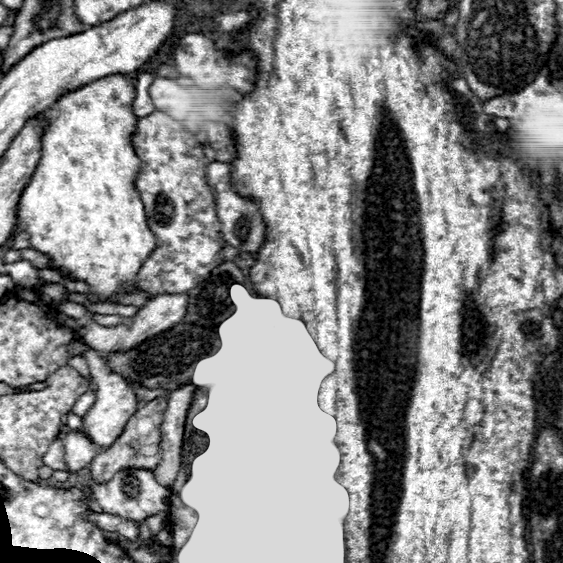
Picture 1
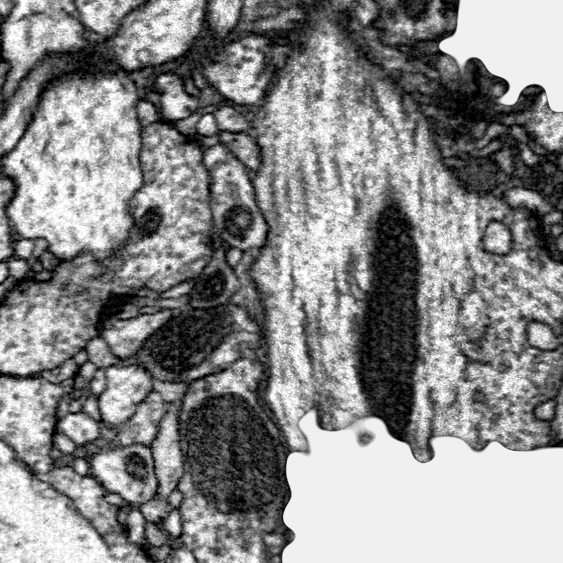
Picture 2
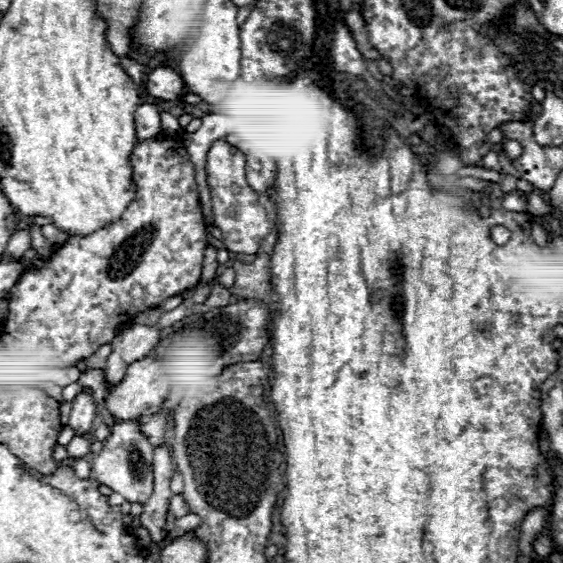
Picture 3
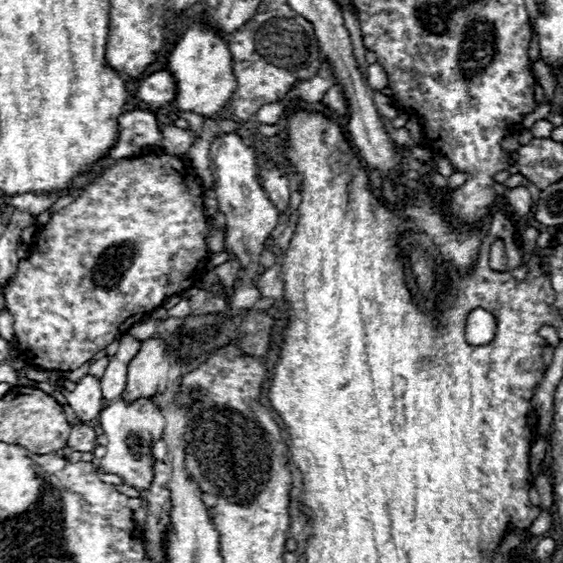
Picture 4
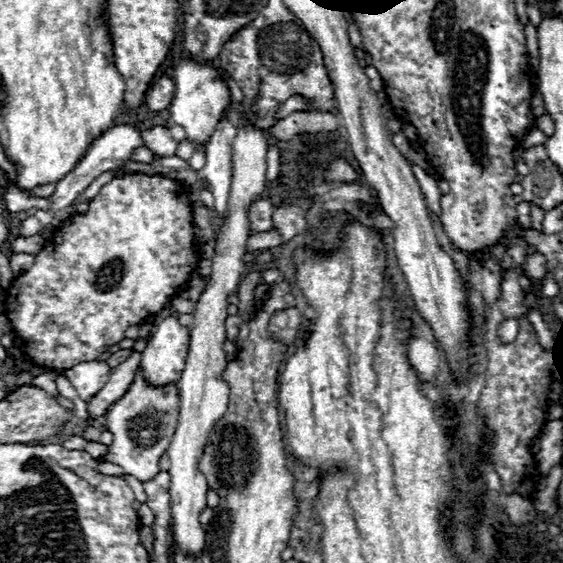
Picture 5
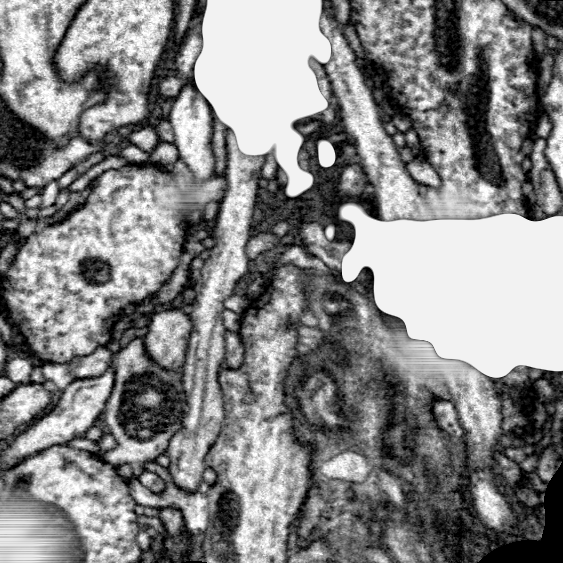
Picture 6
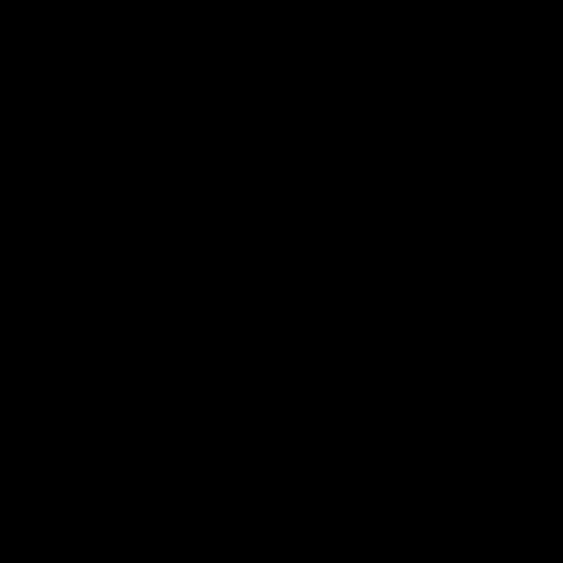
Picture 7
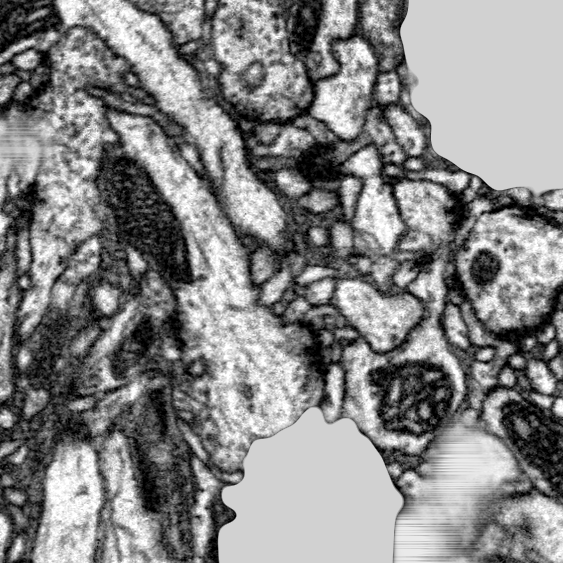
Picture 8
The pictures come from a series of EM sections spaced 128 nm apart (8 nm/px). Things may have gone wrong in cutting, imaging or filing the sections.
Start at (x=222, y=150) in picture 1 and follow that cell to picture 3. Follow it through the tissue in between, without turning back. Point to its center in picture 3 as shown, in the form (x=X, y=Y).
(x=261, y=168)

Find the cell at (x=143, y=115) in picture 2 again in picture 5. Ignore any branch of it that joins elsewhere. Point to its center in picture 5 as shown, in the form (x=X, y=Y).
(x=115, y=147)

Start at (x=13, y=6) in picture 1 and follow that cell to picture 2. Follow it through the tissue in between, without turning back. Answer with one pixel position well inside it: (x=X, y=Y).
(x=4, y=2)

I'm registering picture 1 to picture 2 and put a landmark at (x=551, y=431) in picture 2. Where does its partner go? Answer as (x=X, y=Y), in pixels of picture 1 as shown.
(x=540, y=429)

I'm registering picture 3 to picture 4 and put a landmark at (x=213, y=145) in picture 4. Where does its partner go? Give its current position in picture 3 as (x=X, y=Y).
(x=207, y=142)

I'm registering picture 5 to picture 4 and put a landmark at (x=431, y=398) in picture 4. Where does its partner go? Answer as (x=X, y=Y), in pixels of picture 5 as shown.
(x=433, y=392)

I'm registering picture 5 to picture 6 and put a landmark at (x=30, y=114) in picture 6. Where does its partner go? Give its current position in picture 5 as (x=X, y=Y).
(x=31, y=120)

